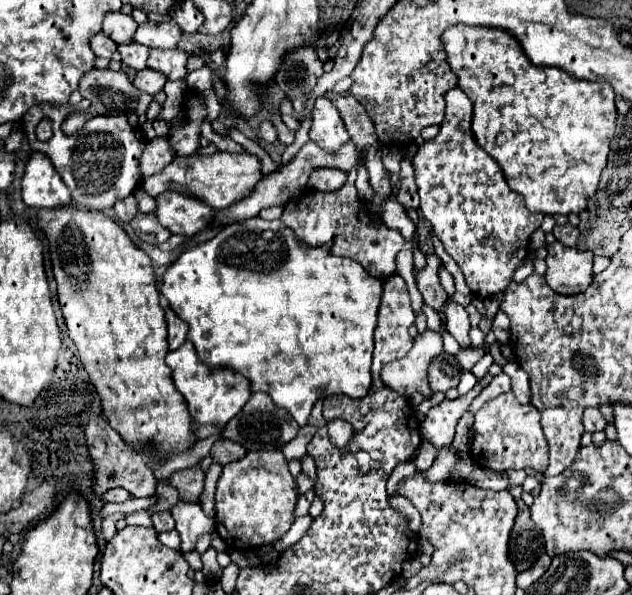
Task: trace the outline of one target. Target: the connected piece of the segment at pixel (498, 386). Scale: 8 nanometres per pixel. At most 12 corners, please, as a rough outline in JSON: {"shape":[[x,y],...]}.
{"shape":[[502,372],[474,398],[468,412],[511,390],[511,380]]}

